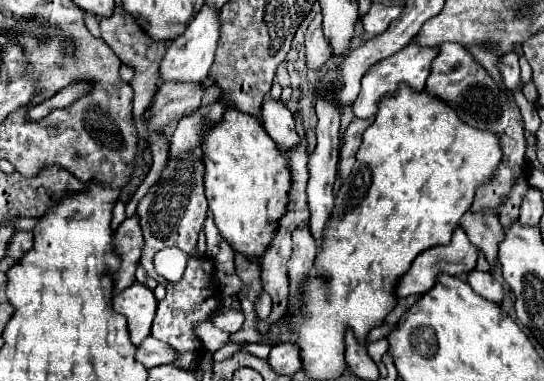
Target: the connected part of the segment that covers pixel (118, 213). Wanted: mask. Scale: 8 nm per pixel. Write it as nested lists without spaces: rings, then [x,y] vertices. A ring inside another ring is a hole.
[[[117,198],[115,204],[113,204],[113,220],[111,220],[111,228],[117,230],[119,224],[125,220],[125,204]]]

